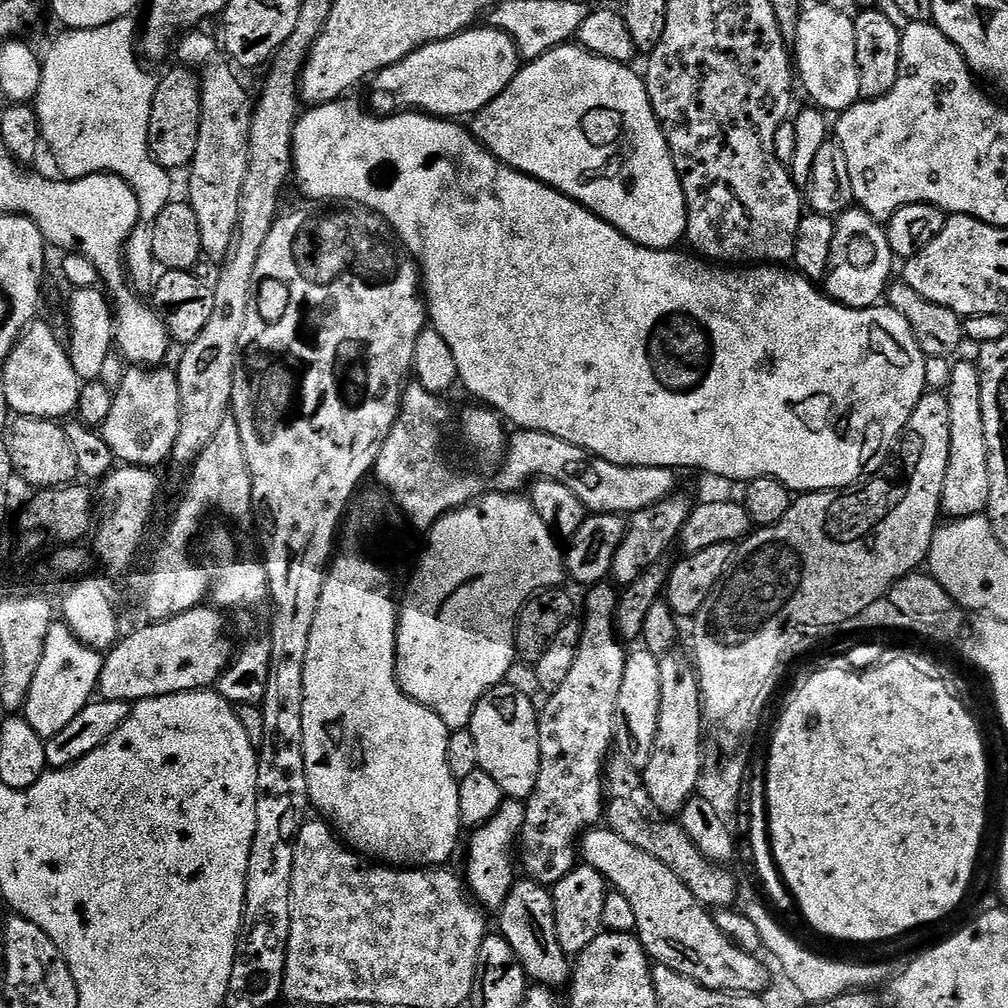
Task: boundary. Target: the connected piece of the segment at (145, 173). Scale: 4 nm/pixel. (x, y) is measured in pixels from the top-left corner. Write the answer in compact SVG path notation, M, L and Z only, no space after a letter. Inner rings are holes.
M127 15L94 29L74 28L61 31L52 40L52 49L46 54L43 53L42 82L34 107L40 123L40 139L46 148L52 151L52 160L60 171L57 173L65 180L81 180L87 176L101 174L121 176L138 198L140 224L151 226L158 214L174 200L173 173L157 164L148 149L150 110L158 80L140 65L138 24L132 20L133 17ZM72 40L128 40L128 44L72 44Z

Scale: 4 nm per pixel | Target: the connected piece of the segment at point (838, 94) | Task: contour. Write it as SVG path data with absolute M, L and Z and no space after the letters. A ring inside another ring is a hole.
M812 4L803 9L794 41L794 64L804 64L798 80L804 83L815 107L825 113L839 114L861 99L858 86L858 58L854 50L854 19L844 20L848 12L831 8L828 4Z

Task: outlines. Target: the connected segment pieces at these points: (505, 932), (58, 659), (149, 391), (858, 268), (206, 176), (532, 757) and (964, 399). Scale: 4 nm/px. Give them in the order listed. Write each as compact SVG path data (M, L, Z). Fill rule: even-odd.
M527 878L517 879L506 902L498 909L500 916L499 935L514 950L518 962L524 967L524 975L533 985L553 990L569 983L573 965L570 958L558 946L558 930L554 926L554 902L551 891L545 885Z
M53 622L46 634L38 674L34 674L34 682L30 682L30 694L22 709L24 719L45 738L66 730L71 720L78 718L80 711L93 699L103 665L104 656L99 651L80 641L66 623Z
M132 366L125 371L121 386L112 397L110 414L98 431L117 461L128 466L155 469L156 464L171 457L174 442L178 442L179 421L180 387L175 371L171 367L168 369L168 366Z
M852 206L841 212L835 225L828 275L822 281L823 291L827 292L831 300L845 304L847 308L877 307L885 299L889 283L893 279L894 257L885 225L859 206Z
M189 30L179 37L178 43L175 45L175 55L180 55L179 63L184 66L196 66L192 64L205 64L204 69L199 69L198 79L200 81L200 125L198 126L198 146L194 150L194 158L192 159L190 167L187 169L188 175L188 195L186 200L191 204L194 213L198 218L198 228L201 231L201 246L203 251L209 256L220 256L219 258L227 257L228 253L232 251L233 243L236 239L236 229L240 226L240 195L244 189L246 182L246 170L248 169L248 139L250 138L250 126L252 125L252 109L254 100L253 97L248 97L246 89L240 85L240 80L235 76L233 65L226 59L225 53L218 47L218 40L212 36L207 36L206 33L200 32L204 30Z
M512 682L492 688L474 710L470 731L474 746L478 746L479 771L490 774L509 800L527 801L534 790L540 765L539 725L537 705L532 705L531 698Z
M975 363L956 364L946 389L950 406L950 462L940 506L948 518L978 516L987 509L990 494L988 447L980 409L980 369Z

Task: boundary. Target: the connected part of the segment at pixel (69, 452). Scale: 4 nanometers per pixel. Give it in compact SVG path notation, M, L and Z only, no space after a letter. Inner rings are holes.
M16 416L11 421L7 443L15 475L33 484L33 489L62 488L77 479L74 449L70 446L70 438L66 438L63 427L57 421L43 420L37 416Z

